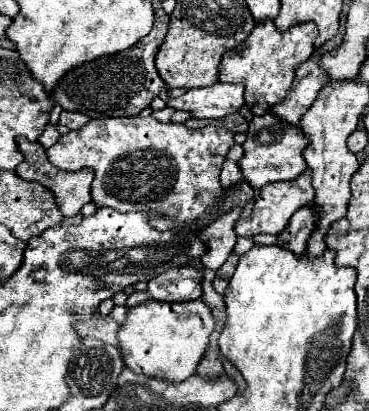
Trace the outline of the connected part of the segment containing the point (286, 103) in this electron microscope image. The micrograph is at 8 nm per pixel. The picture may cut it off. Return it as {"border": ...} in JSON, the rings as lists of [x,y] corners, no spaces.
{"border":[[[313,54],[295,70],[295,82],[287,92],[287,98],[275,104],[273,114],[289,124],[299,124],[301,116],[311,108],[319,90],[327,86],[329,76],[319,68],[319,54]]]}

